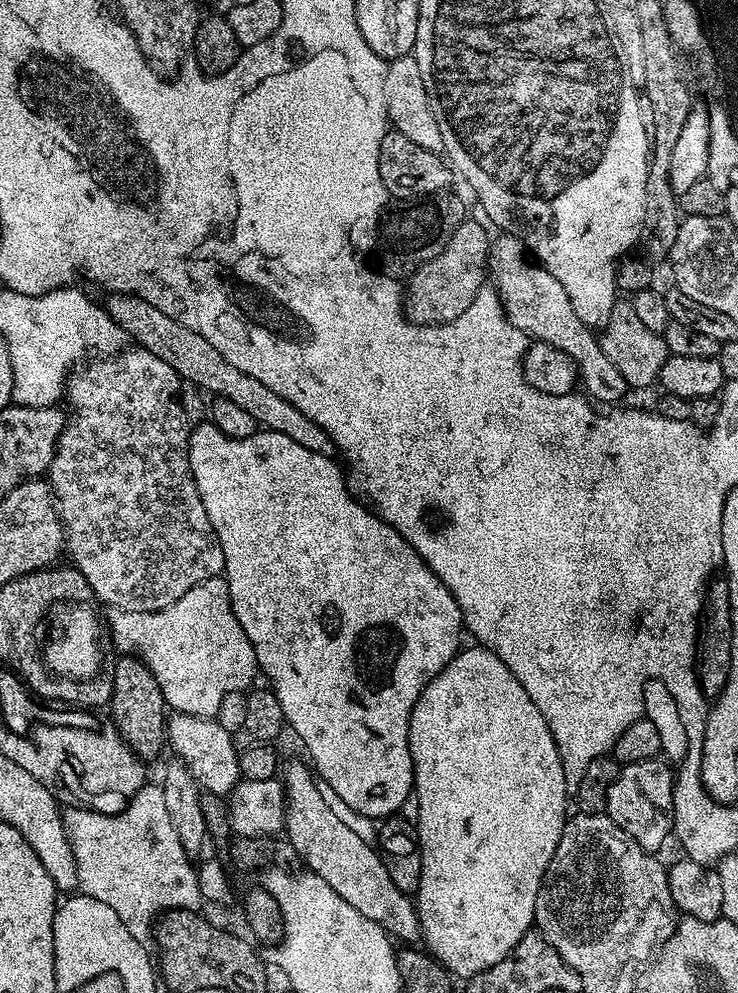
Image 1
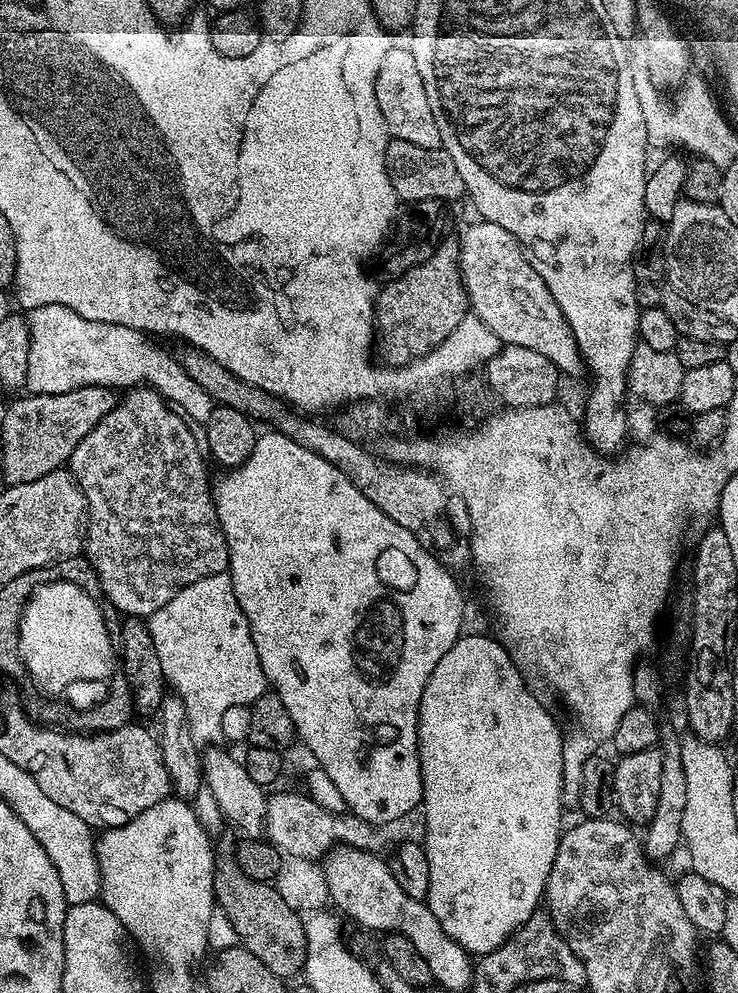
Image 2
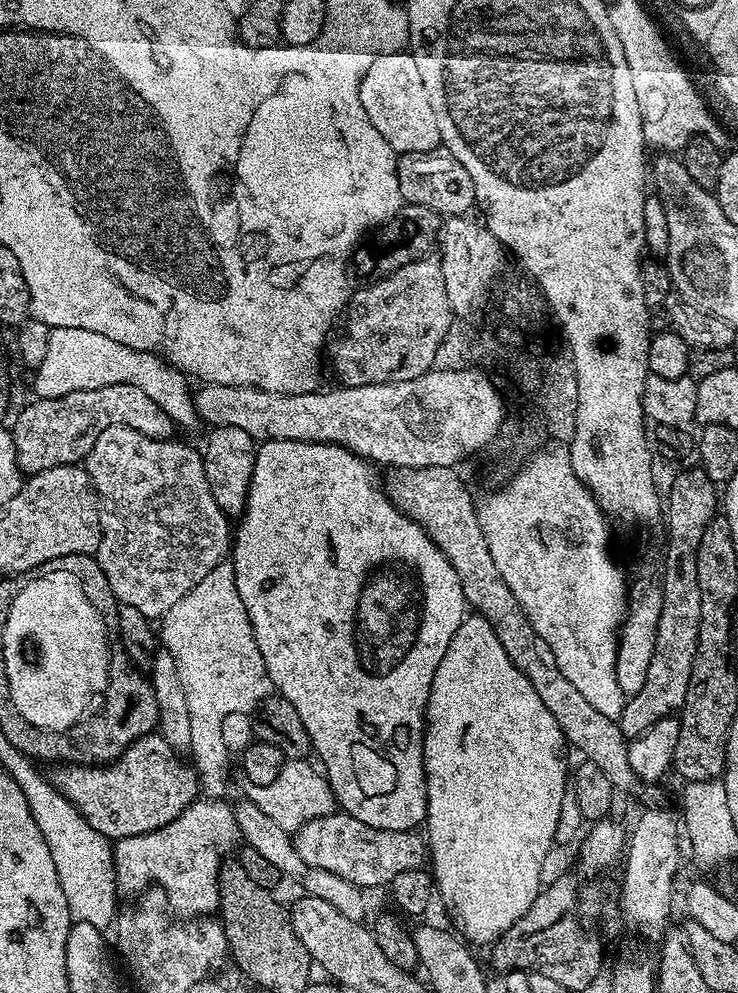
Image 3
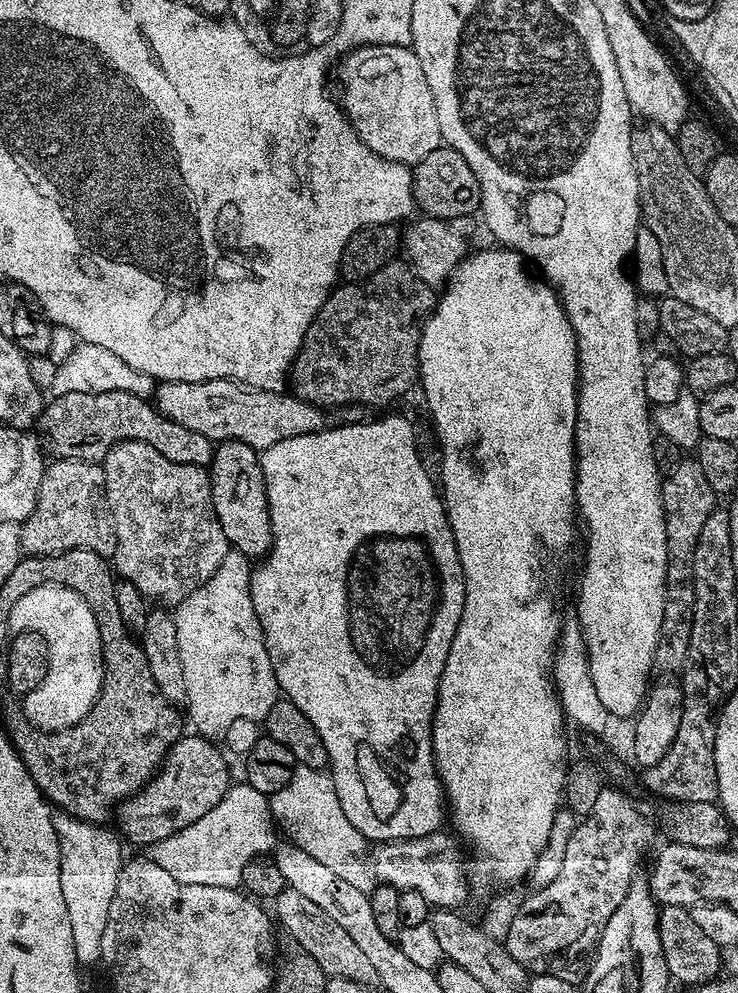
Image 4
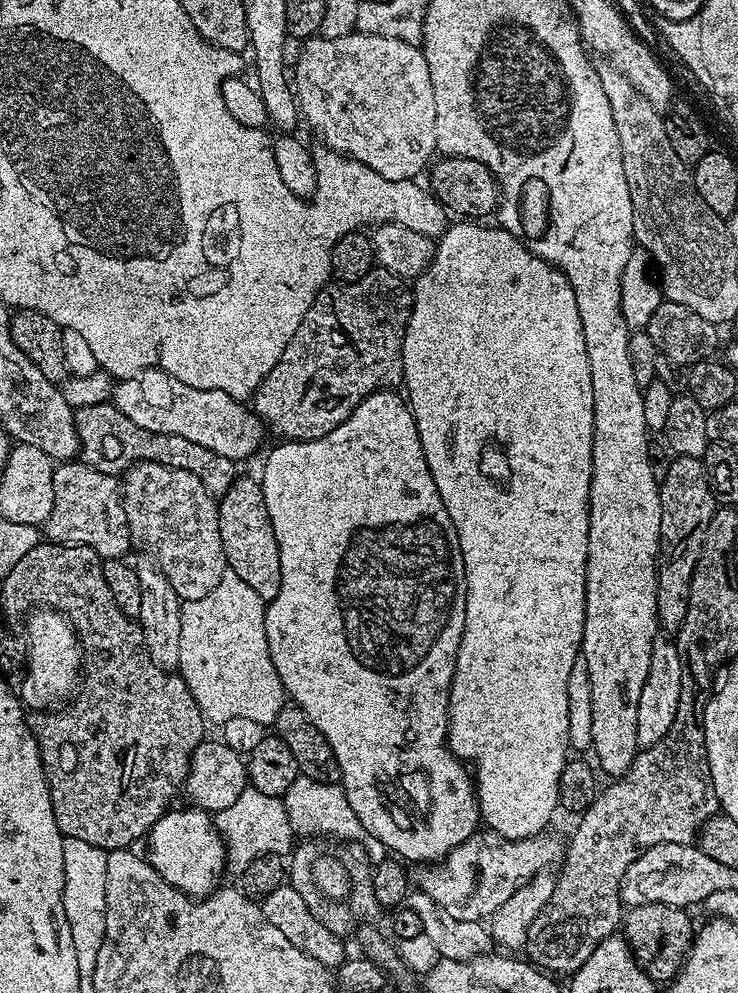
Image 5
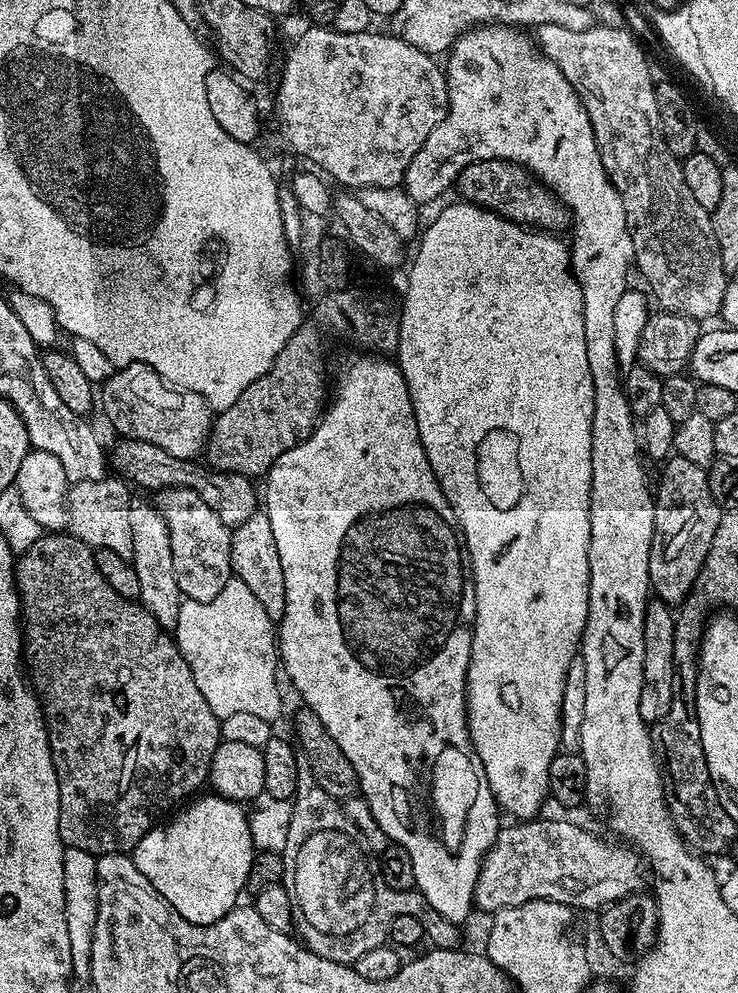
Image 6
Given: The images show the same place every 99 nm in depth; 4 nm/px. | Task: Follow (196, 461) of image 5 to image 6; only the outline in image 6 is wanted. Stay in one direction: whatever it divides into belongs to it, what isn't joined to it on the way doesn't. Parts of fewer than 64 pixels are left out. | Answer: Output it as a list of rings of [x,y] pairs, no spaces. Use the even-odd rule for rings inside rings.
[[[131,438],[117,439],[117,444],[110,448],[110,464],[117,468],[119,475],[125,481],[133,485],[141,484],[144,488],[159,490],[162,488],[192,488],[222,518],[222,522],[229,528],[242,526],[250,514],[258,510],[258,488],[251,479],[242,474],[233,472],[218,472],[203,463],[174,458],[166,454],[158,446],[154,446],[145,440],[133,440]]]

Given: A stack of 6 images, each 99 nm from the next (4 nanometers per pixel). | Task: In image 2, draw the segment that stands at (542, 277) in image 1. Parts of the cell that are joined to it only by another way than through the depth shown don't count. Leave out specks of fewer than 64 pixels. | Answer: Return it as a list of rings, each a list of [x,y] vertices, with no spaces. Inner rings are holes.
[[[480,220],[475,223],[470,225],[465,230],[464,237],[459,237],[458,240],[460,273],[471,311],[479,320],[486,322],[488,329],[500,339],[501,345],[530,346],[530,350],[538,350],[538,354],[554,362],[561,377],[585,375],[584,359],[578,350],[578,342],[562,310],[558,310],[558,302],[554,302],[554,294],[550,294],[542,274],[534,270],[528,253],[520,247],[514,234],[510,234],[510,230],[502,230],[502,226],[494,226],[494,222],[489,220]]]

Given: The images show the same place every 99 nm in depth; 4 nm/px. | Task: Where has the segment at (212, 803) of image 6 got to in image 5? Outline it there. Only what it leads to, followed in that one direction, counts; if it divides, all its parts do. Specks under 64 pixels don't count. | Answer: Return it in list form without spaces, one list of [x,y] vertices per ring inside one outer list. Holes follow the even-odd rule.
[[[187,807],[181,812],[165,812],[164,817],[153,826],[146,837],[146,859],[162,879],[170,882],[170,886],[190,897],[203,898],[217,891],[220,875],[225,875],[226,849],[213,817],[202,808]]]

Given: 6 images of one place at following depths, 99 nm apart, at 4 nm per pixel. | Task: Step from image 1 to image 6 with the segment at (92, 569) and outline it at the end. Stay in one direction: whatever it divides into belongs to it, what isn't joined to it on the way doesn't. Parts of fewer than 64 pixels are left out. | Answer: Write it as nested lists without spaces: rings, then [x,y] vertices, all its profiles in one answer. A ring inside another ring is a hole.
[[[162,488],[155,493],[154,507],[162,514],[170,530],[170,550],[174,550],[174,570],[181,597],[198,602],[210,602],[218,590],[233,579],[230,562],[232,534],[206,502],[192,488]]]

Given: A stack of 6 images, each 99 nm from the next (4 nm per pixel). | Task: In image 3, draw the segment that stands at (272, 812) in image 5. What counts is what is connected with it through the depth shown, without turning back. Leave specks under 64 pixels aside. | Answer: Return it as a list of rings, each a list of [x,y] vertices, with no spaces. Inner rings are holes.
[[[197,798],[192,805],[174,822],[162,826],[158,830],[150,830],[146,834],[134,834],[134,838],[122,838],[115,841],[112,857],[116,867],[116,891],[128,896],[143,893],[149,886],[160,888],[168,899],[169,909],[177,917],[208,918],[219,909],[219,870],[227,853],[235,849],[240,836],[240,828],[236,825],[236,813],[233,805],[227,799],[209,800]]]

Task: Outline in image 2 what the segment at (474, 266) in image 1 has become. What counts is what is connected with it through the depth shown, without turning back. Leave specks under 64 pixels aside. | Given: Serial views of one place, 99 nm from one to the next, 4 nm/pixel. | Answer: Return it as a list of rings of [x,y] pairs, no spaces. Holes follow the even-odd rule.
[[[455,239],[445,244],[423,267],[418,267],[414,272],[406,270],[406,274],[402,274],[397,280],[391,280],[391,286],[385,293],[377,291],[374,301],[374,332],[378,337],[378,352],[388,359],[385,361],[389,365],[411,365],[430,349],[438,347],[456,329],[458,322],[469,315],[468,295],[460,273],[460,245]]]

